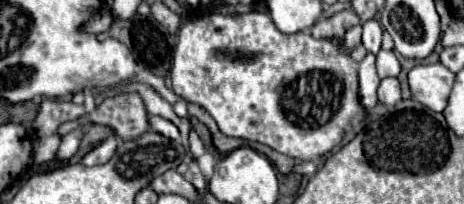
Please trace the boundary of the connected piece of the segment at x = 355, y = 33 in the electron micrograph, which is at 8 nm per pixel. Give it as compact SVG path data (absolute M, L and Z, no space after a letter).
M354 26L352 30L346 30L346 34L344 34L344 48L346 48L348 52L362 44L362 42L360 42L360 34L362 34L362 28L360 28L360 26Z

